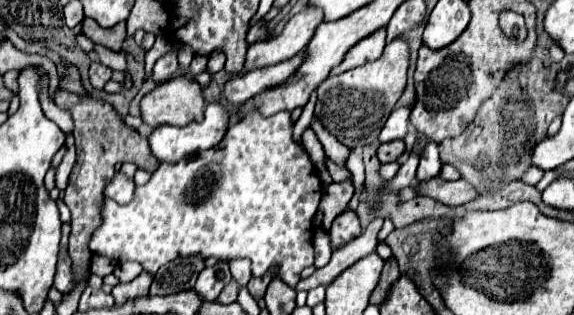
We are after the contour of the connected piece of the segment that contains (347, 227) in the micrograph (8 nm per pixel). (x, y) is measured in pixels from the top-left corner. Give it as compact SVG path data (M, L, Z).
M352 211L342 213L340 217L336 217L336 221L332 223L332 229L330 229L332 251L336 251L336 247L340 247L340 245L346 245L348 241L352 241L352 237L358 237L360 233L362 233L362 229L360 229L358 217Z

